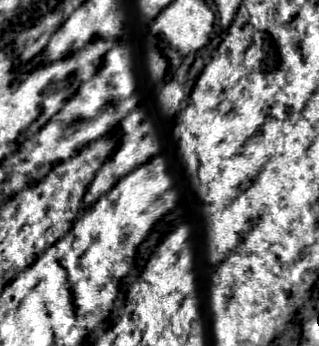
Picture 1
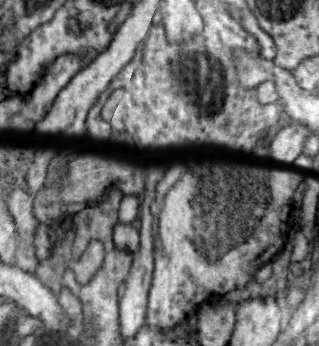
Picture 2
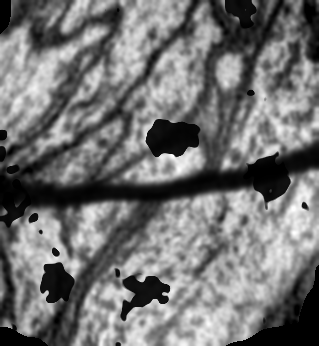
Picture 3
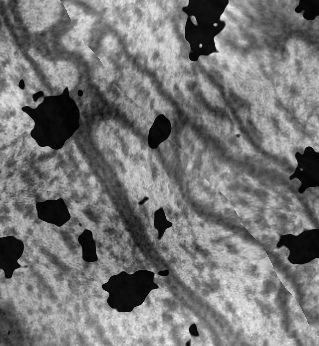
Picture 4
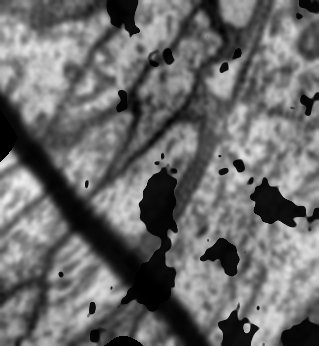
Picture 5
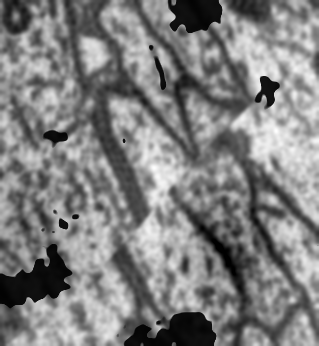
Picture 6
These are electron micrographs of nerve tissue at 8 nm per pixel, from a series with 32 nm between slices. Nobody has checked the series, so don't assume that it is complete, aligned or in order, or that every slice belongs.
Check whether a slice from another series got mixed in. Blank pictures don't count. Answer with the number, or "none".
2

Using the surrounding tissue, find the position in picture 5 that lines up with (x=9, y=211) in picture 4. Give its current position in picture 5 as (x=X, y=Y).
(x=266, y=229)

